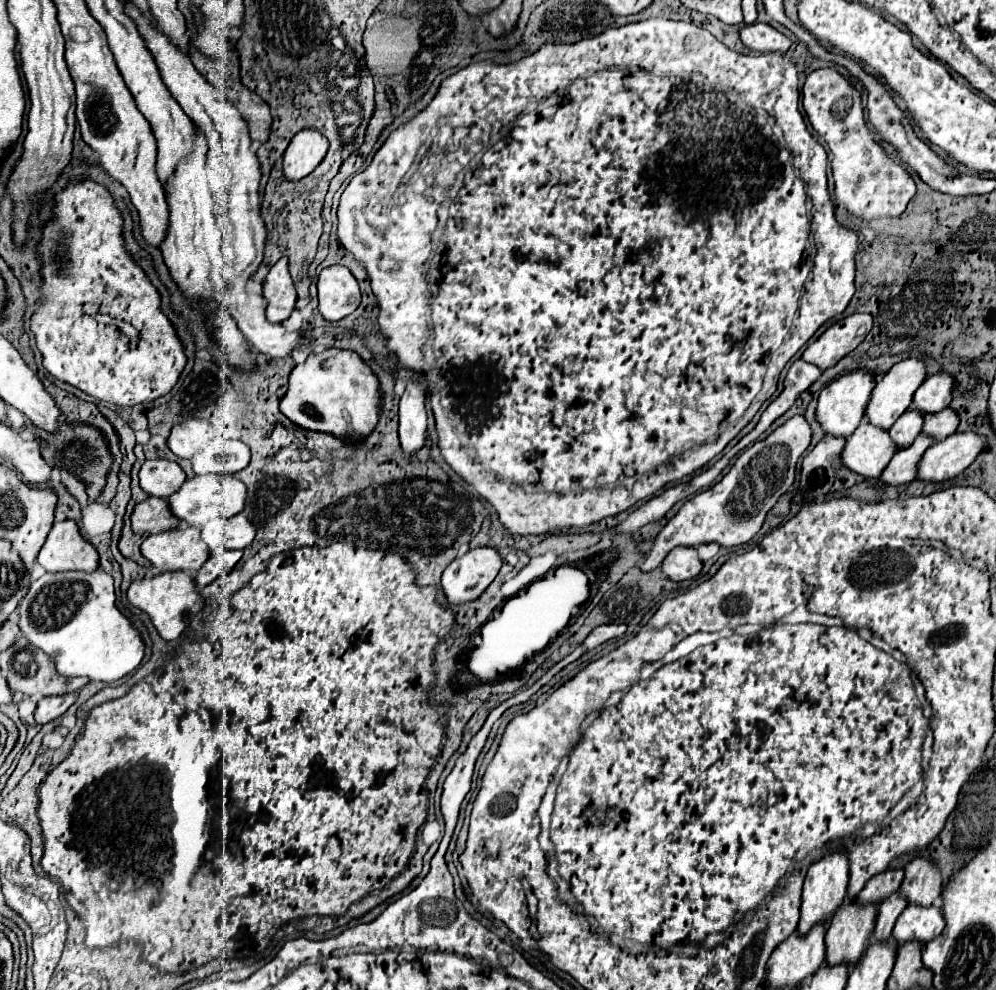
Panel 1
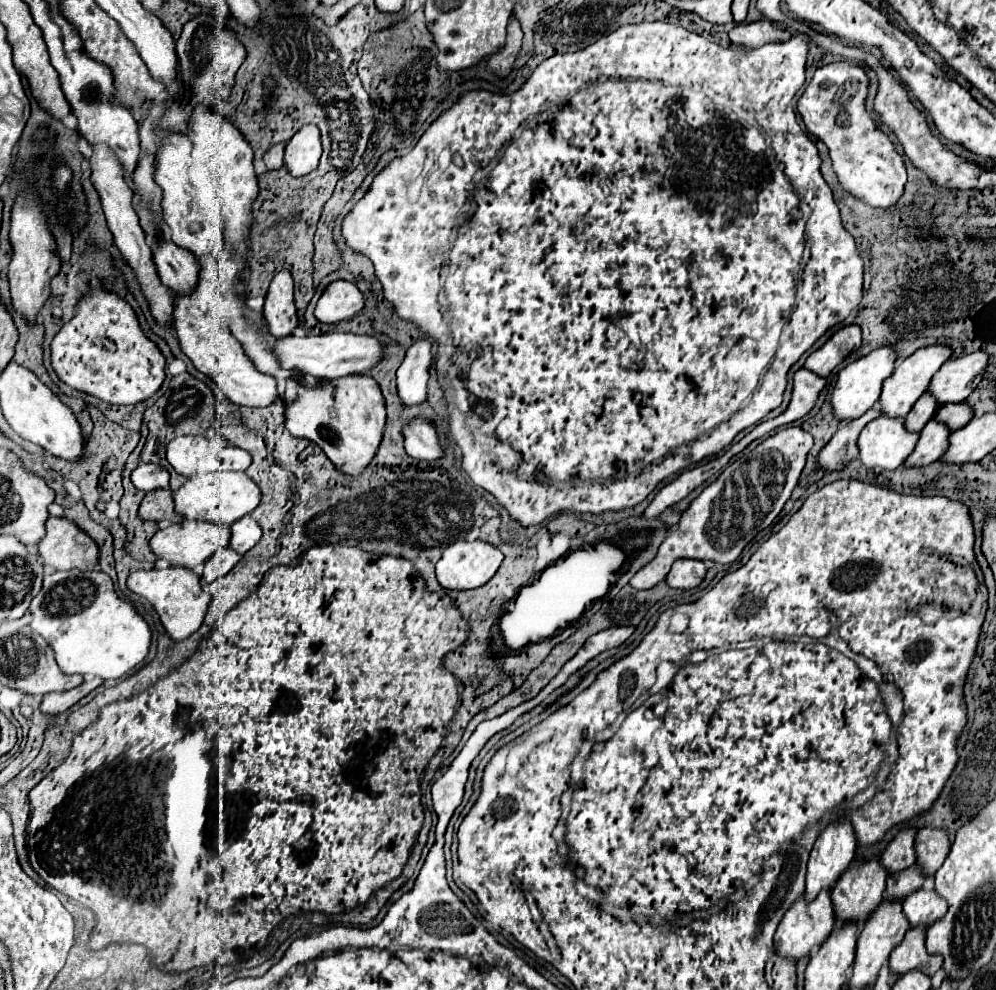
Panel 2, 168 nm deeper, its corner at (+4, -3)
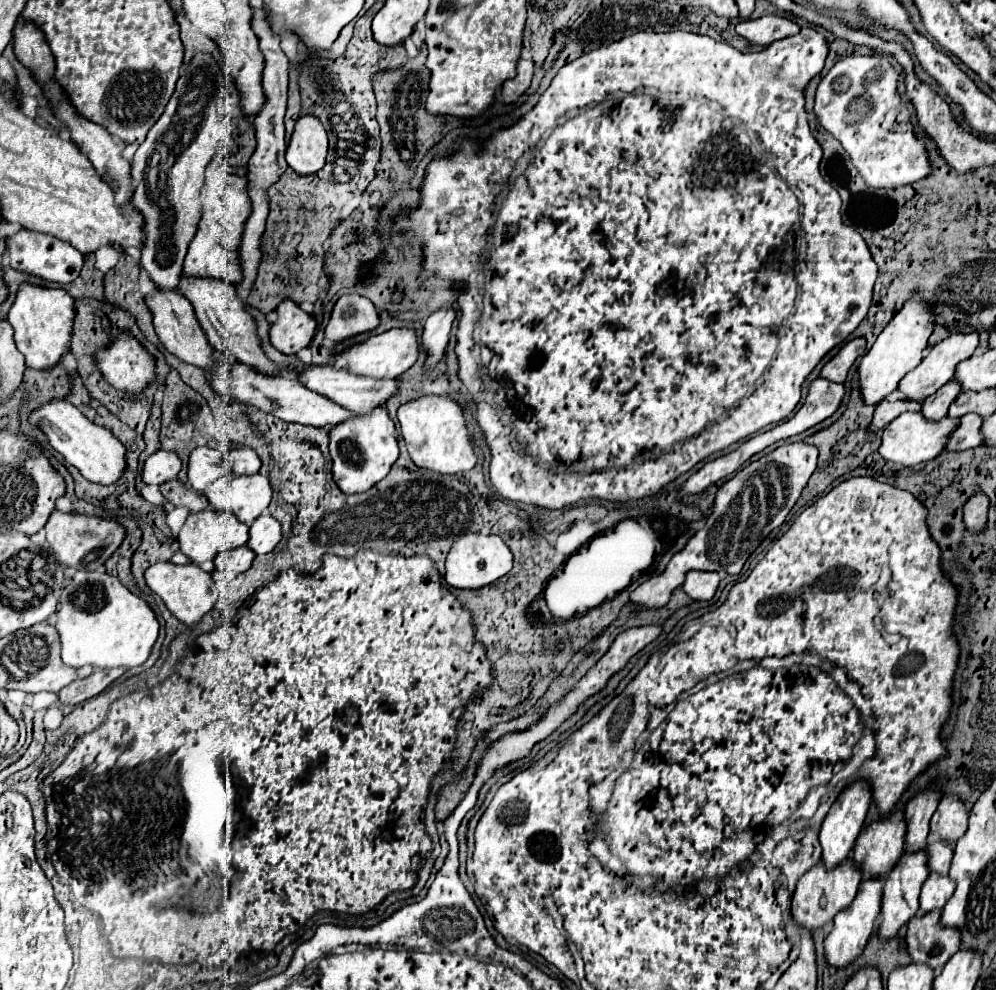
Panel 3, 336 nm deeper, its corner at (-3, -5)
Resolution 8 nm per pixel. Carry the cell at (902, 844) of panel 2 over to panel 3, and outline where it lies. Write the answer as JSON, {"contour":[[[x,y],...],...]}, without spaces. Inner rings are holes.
{"contour":[[[924,791],[910,799],[904,811],[906,819],[906,851],[916,853],[926,847],[926,837],[928,837],[928,823],[932,813],[936,811],[940,797],[934,791]]]}

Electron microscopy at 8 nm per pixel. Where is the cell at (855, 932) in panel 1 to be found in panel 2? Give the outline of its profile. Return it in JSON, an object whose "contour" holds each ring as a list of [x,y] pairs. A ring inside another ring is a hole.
{"contour":[[[863,859],[861,867],[851,863],[831,889],[837,919],[863,923],[863,919],[883,901],[887,875],[889,871],[879,859]]]}

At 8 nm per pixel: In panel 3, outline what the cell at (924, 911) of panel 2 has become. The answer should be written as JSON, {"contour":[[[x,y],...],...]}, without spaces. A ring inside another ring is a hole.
{"contour":[[[932,873],[924,881],[922,893],[920,893],[922,913],[930,913],[932,909],[942,909],[946,905],[946,901],[952,897],[952,893],[954,893],[954,881],[950,881],[948,877],[940,877],[940,875]]]}

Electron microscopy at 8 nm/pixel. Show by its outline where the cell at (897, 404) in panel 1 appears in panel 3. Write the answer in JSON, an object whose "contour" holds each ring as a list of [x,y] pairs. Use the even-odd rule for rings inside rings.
{"contour":[[[956,333],[934,345],[922,363],[898,385],[908,401],[924,401],[952,379],[954,367],[968,359],[978,347],[978,333]]]}

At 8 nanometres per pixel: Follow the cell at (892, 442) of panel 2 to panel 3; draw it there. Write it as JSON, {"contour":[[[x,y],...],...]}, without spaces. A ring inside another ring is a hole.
{"contour":[[[918,411],[902,413],[900,417],[896,417],[884,429],[878,453],[880,453],[882,459],[894,461],[894,463],[900,463],[900,465],[906,465],[906,467],[930,461],[930,459],[934,459],[936,455],[940,455],[944,451],[946,437],[958,427],[958,423],[960,423],[960,419],[950,419],[950,417],[944,417],[942,421],[928,421]]]}

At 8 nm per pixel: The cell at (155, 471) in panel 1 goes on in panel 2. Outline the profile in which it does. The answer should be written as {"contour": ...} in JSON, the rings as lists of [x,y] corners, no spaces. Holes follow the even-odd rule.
{"contour":[[[139,463],[139,467],[131,473],[131,481],[141,491],[169,487],[169,473],[155,463]]]}

